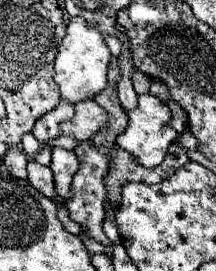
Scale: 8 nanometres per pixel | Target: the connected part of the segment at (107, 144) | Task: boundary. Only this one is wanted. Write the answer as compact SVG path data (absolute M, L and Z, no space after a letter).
M113 57L109 61L109 81L107 81L107 87L95 97L95 101L105 107L109 111L109 123L103 131L99 131L93 139L89 141L83 141L79 147L75 147L75 153L79 157L79 171L75 173L75 179L73 179L73 197L65 203L65 207L69 209L71 213L71 219L75 219L81 227L87 227L91 237L95 237L99 243L105 245L105 253L111 255L111 241L105 237L105 233L101 231L101 221L105 217L105 177L109 173L109 163L111 163L111 151L115 147L115 139L117 135L121 135L127 127L127 115L123 113L121 105L119 105L119 99L117 99L117 81L119 81L119 63L117 63L117 57Z

